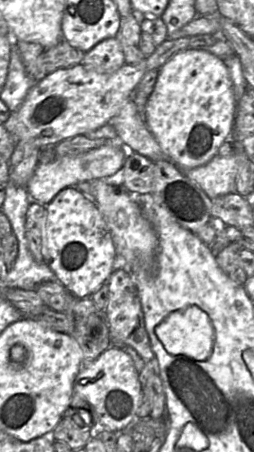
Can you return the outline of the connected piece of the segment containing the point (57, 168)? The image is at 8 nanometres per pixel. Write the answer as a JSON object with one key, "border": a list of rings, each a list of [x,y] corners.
{"border":[[[104,145],[77,156],[63,157],[55,157],[52,150],[43,149],[40,162],[25,188],[33,201],[47,205],[64,188],[115,175],[123,167],[126,157],[122,146],[117,145]]]}

